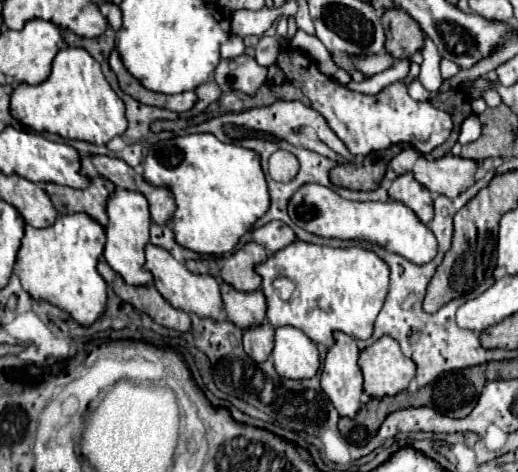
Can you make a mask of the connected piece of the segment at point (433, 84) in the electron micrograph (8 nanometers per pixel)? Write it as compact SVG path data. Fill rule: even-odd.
M426 39L426 45L422 49L422 55L424 55L424 61L420 65L420 83L424 85L426 91L430 93L436 93L442 85L442 77L440 77L440 55L436 51L436 45Z

